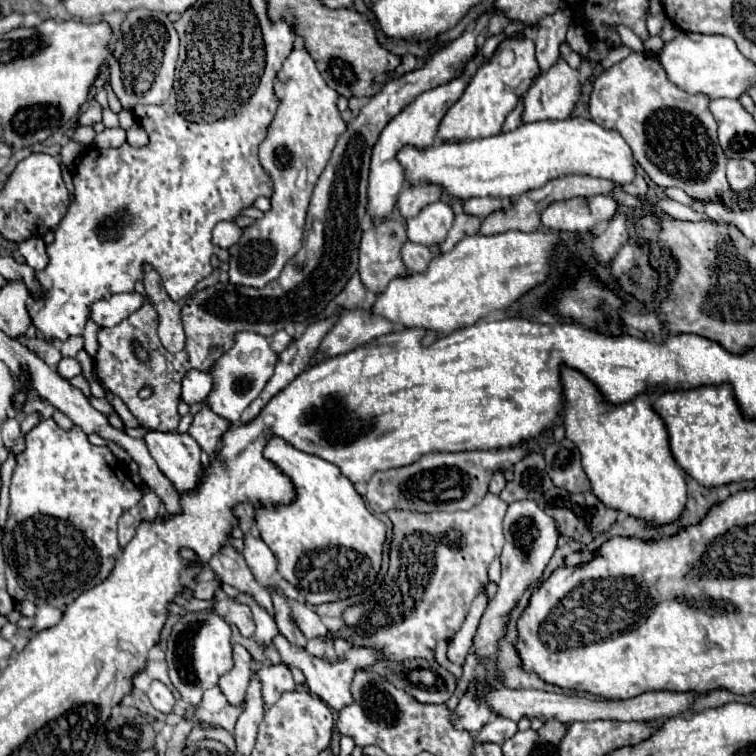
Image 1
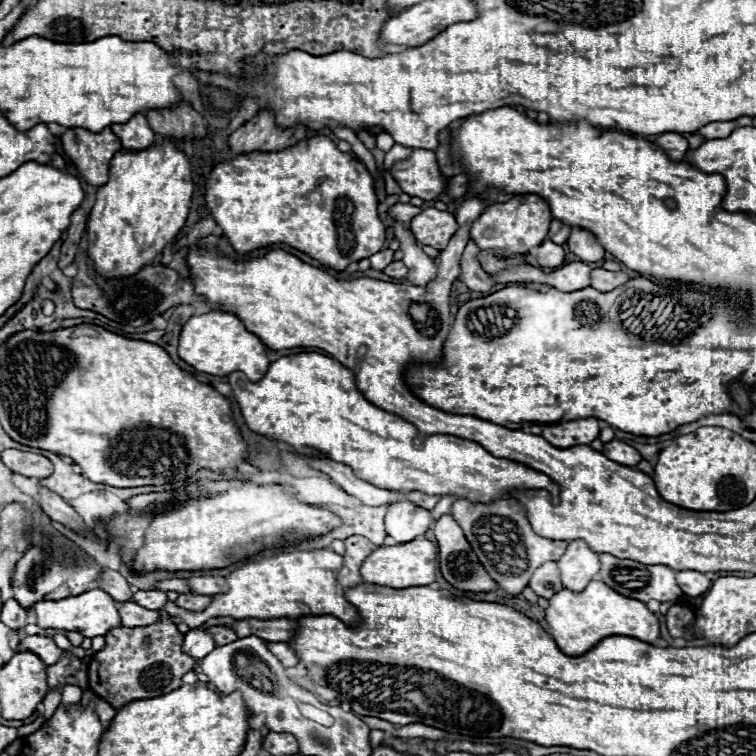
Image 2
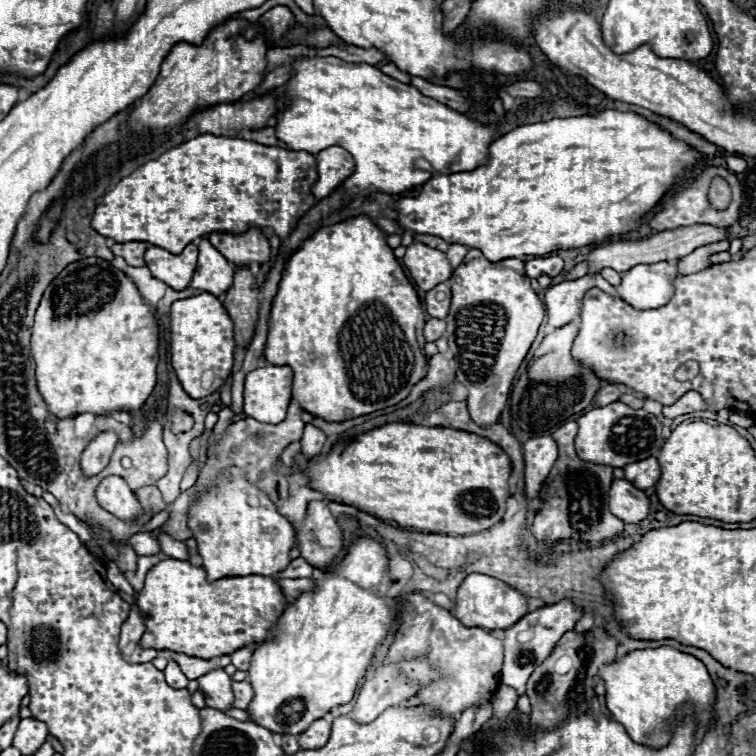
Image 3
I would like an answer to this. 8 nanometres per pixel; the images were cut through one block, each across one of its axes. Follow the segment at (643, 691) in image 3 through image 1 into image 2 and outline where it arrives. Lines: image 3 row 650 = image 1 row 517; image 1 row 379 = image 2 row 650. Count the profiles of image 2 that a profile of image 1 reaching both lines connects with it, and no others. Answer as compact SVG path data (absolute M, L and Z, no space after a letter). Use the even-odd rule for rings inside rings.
M592 580L582 592L572 592L568 588L556 592L552 598L548 598L546 622L550 626L550 636L556 640L558 648L570 656L584 654L606 636L632 636L652 644L660 634L658 618L646 608L644 602L630 600L614 592L602 580Z

